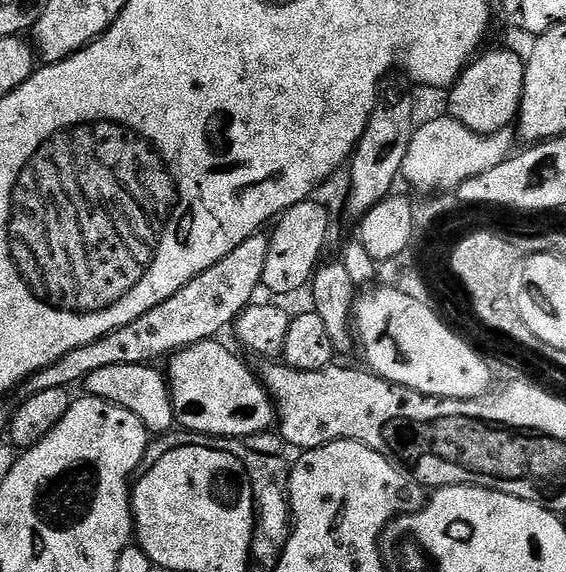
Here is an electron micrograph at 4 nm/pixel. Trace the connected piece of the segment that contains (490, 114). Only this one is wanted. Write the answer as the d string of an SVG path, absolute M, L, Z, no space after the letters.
M505 48L484 52L482 51L476 59L466 64L457 83L448 89L447 112L454 120L463 122L467 130L475 130L479 134L490 136L510 127L516 121L523 98L525 60L522 53L520 56L519 53L508 52Z

